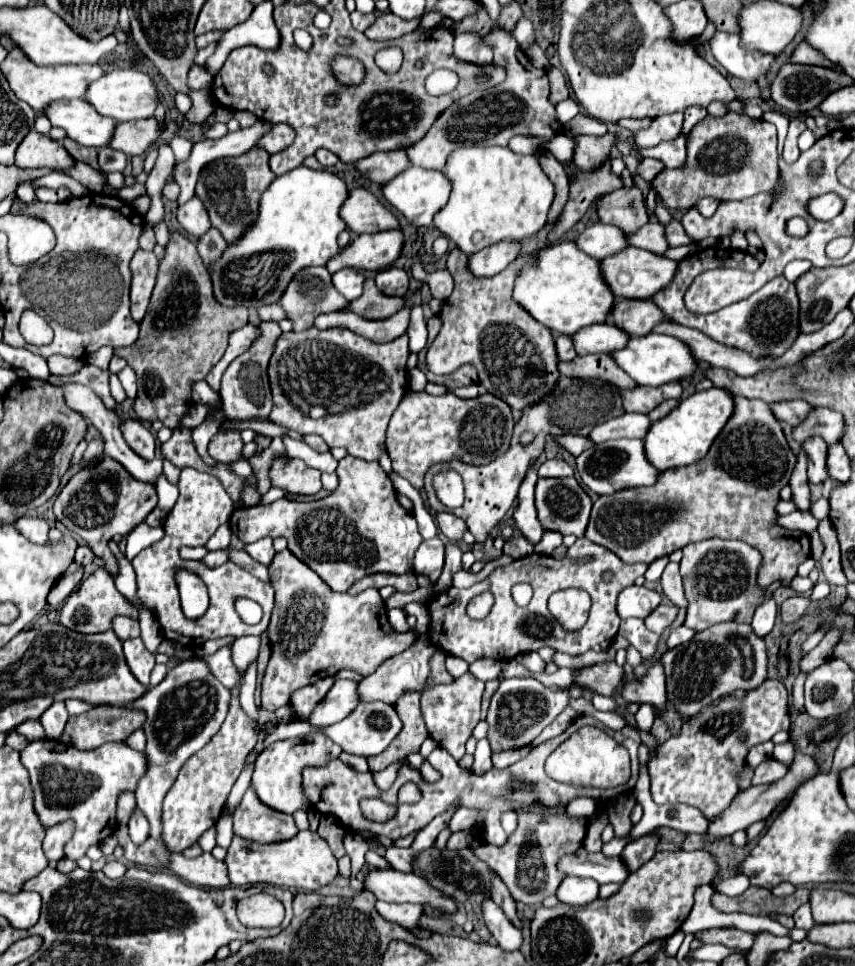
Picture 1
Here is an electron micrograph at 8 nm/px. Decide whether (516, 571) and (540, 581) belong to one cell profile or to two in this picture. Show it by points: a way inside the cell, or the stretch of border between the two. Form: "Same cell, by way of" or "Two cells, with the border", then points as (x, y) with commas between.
Same cell, by way of (530, 567)

